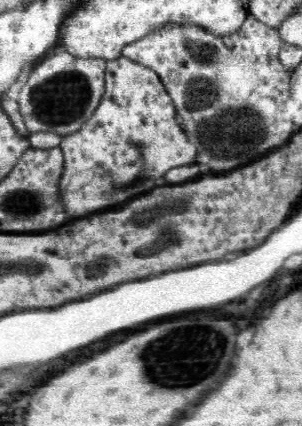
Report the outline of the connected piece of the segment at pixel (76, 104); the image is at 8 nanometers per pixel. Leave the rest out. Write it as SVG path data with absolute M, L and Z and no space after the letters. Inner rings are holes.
M63 45L37 63L21 87L18 106L29 133L51 132L69 136L78 132L93 115L105 92L106 60L101 57L77 58Z

